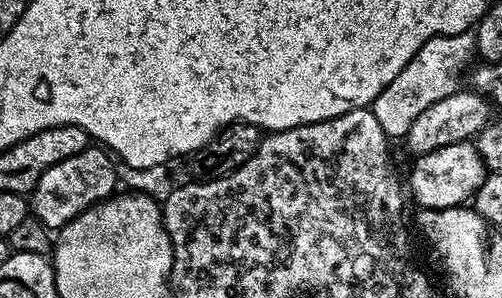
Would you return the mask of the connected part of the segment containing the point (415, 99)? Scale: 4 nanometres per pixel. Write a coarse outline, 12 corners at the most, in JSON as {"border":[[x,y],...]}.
{"border":[[476,34],[435,36],[370,105],[389,138],[461,91]]}

